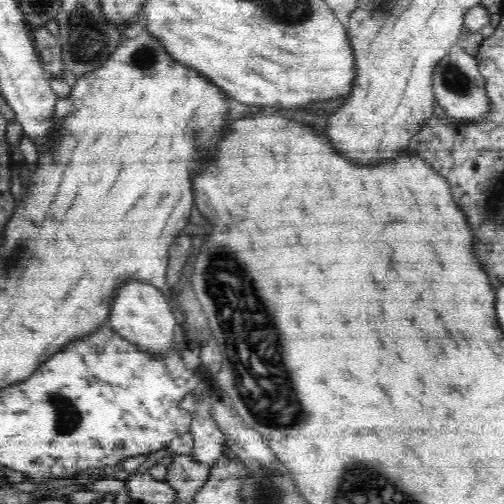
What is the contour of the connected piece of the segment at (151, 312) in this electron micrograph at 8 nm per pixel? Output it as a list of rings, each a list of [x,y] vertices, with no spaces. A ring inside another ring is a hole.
[[[132,279],[126,282],[124,288],[114,292],[109,304],[108,326],[114,329],[120,336],[134,341],[140,349],[152,351],[154,355],[167,353],[173,345],[173,333],[176,327],[176,318],[170,309],[162,291],[147,281]]]

